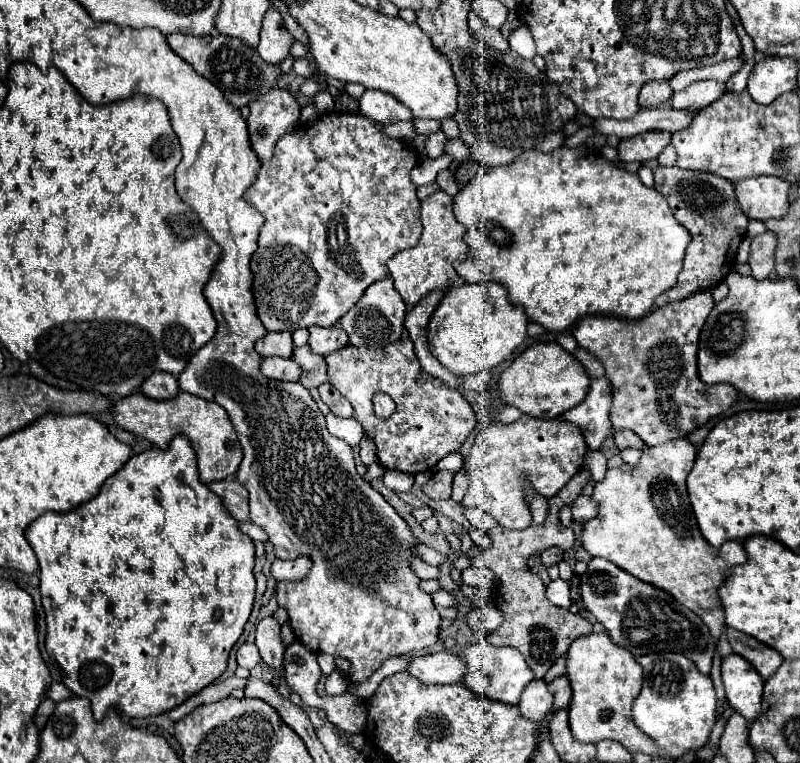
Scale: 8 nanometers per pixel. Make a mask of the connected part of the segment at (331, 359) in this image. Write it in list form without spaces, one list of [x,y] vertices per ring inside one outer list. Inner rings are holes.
[[[408,339],[390,343],[384,349],[346,345],[326,355],[330,383],[352,403],[354,419],[374,437],[380,465],[410,475],[432,469],[446,453],[458,451],[476,425],[470,403],[444,381],[424,373],[412,347]],[[376,391],[388,393],[396,403],[396,411],[388,419],[374,415],[372,397]]]

